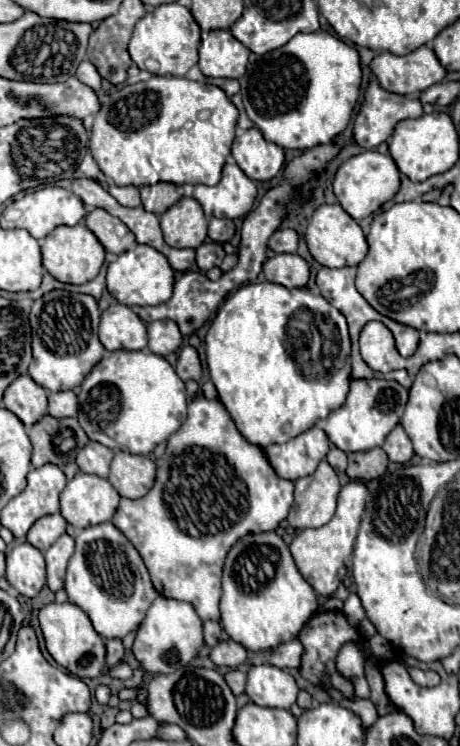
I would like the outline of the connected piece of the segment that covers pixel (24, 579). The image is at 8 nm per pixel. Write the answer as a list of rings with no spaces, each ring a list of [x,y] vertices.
[[[19,543],[7,553],[7,581],[25,597],[35,597],[45,585],[45,559],[31,543]]]

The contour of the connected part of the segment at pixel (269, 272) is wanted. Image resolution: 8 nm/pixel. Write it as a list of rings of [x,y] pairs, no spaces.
[[[275,255],[263,263],[263,277],[283,287],[305,287],[309,281],[309,265],[299,255]]]

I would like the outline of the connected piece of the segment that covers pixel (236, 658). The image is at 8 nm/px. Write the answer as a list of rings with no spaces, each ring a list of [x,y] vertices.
[[[229,639],[229,641],[217,643],[209,657],[211,657],[211,661],[215,665],[227,665],[227,667],[235,669],[237,665],[241,665],[247,659],[247,649],[243,645],[239,645],[239,643]]]

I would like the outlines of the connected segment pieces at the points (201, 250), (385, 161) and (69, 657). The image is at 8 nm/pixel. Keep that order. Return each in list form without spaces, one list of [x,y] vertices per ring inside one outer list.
[[[205,241],[203,245],[197,247],[197,267],[201,271],[209,271],[213,267],[219,267],[223,257],[225,257],[225,251],[223,251],[221,243]]]
[[[365,151],[365,153],[359,153],[359,155],[347,159],[337,169],[337,175],[333,181],[333,191],[335,191],[339,205],[355,221],[359,221],[359,219],[375,213],[389,199],[393,199],[393,195],[399,191],[399,169],[389,155],[381,155],[377,151]]]
[[[49,603],[39,611],[39,625],[45,637],[45,647],[49,655],[57,661],[57,665],[65,667],[71,675],[99,677],[105,665],[105,641],[95,633],[89,617],[73,603]]]

